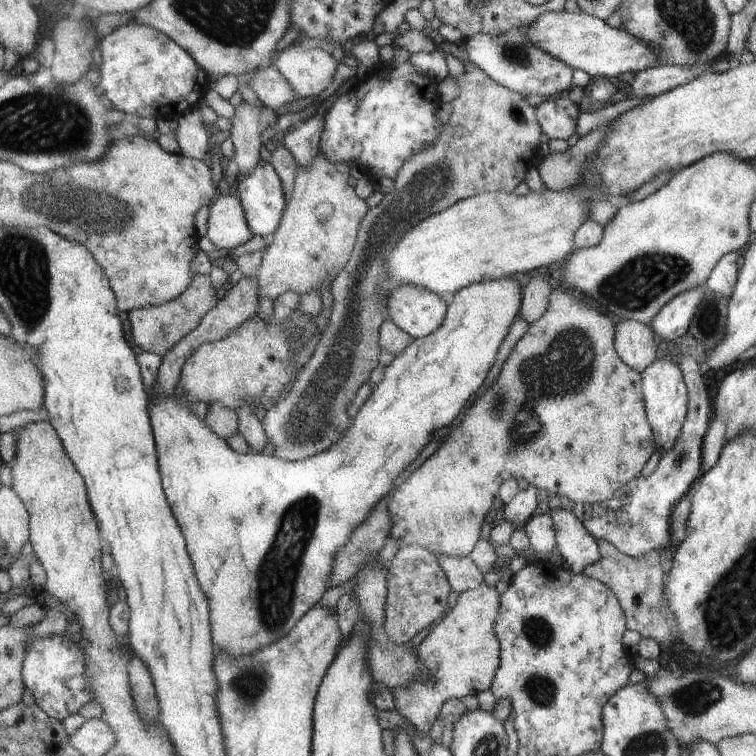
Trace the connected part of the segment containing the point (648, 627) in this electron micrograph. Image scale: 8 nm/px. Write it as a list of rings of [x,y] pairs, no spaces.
[[[597,540],[595,544],[597,544],[597,550],[599,550],[599,560],[585,566],[581,570],[581,574],[597,580],[615,596],[619,608],[623,610],[625,630],[633,630],[641,636],[641,639],[651,638],[653,642],[663,644],[663,646],[669,646],[672,641],[675,644],[673,628],[667,624],[663,614],[661,614],[663,570],[659,565],[657,551],[643,552],[639,558],[633,558],[624,555],[603,540]]]

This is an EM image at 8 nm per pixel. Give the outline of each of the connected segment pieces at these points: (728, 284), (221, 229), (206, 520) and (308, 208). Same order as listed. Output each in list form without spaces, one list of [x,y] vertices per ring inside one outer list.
[[[731,250],[717,260],[717,264],[713,266],[707,280],[704,282],[704,285],[711,292],[717,292],[717,294],[721,294],[721,297],[727,299],[731,296],[739,270],[737,268],[737,257],[737,252]]]
[[[225,195],[209,206],[207,234],[216,248],[235,250],[255,238],[239,197]]]
[[[500,278],[499,280],[488,280],[487,282],[477,283],[469,288],[464,288],[452,298],[448,305],[448,313],[443,322],[443,326],[437,332],[426,336],[425,338],[414,339],[413,344],[405,349],[403,354],[395,357],[394,360],[383,369],[383,379],[372,391],[370,397],[360,406],[356,417],[352,422],[349,432],[327,451],[321,454],[309,457],[301,461],[281,460],[271,455],[260,455],[253,453],[238,454],[232,446],[227,444],[223,438],[219,438],[211,428],[207,426],[206,421],[201,420],[189,406],[181,404],[181,398],[184,396],[157,396],[153,392],[154,385],[148,390],[150,396],[150,418],[154,428],[154,436],[158,445],[160,472],[162,473],[162,483],[167,498],[170,501],[171,510],[175,518],[179,521],[179,526],[186,535],[186,543],[190,552],[191,560],[195,564],[195,572],[199,572],[199,582],[203,584],[203,590],[207,592],[207,600],[211,600],[211,626],[214,636],[214,644],[218,650],[229,652],[229,656],[239,658],[240,656],[249,656],[257,652],[259,648],[267,648],[271,644],[283,640],[285,636],[294,630],[295,625],[301,620],[331,587],[331,576],[334,575],[335,559],[339,552],[351,542],[351,536],[355,534],[362,524],[371,518],[375,508],[382,503],[387,495],[391,495],[396,488],[400,476],[407,472],[407,468],[419,460],[423,450],[429,446],[432,441],[431,434],[437,430],[452,427],[455,420],[462,413],[466,404],[470,402],[471,397],[486,383],[487,375],[494,367],[499,356],[499,348],[502,347],[503,340],[507,338],[507,331],[510,330],[510,324],[518,318],[522,306],[522,294],[519,290],[520,284],[517,284],[513,278]]]
[[[321,151],[315,158],[315,162],[311,164],[311,168],[298,168],[291,202],[283,212],[278,231],[270,238],[263,264],[257,273],[257,286],[261,298],[269,298],[274,302],[289,291],[298,292],[301,296],[314,289],[320,292],[324,280],[334,281],[345,270],[345,266],[353,256],[359,229],[370,211],[369,204],[365,199],[359,198],[355,188],[349,184],[349,178],[354,175],[352,167],[345,163],[331,162]]]

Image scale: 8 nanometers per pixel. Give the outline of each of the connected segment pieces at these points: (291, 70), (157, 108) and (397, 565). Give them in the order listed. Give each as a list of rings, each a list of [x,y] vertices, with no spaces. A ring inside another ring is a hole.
[[[293,45],[273,66],[287,77],[297,98],[317,98],[333,82],[339,62],[321,48]]]
[[[129,21],[113,30],[100,41],[100,56],[102,63],[99,66],[101,82],[99,88],[107,100],[111,100],[115,109],[138,118],[173,118],[178,119],[197,107],[201,103],[201,96],[207,94],[212,86],[207,80],[208,72],[198,63],[198,60],[187,52],[186,48],[171,40],[167,33],[159,29]]]
[[[419,545],[406,546],[396,552],[388,564],[387,620],[384,629],[395,644],[416,642],[448,612],[451,583],[438,555]]]

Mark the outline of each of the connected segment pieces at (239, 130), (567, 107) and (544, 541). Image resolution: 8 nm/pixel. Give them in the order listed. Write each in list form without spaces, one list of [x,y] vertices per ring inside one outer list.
[[[243,100],[236,107],[237,112],[231,122],[230,139],[235,146],[234,161],[241,174],[251,174],[261,162],[261,134],[265,128],[277,122],[273,109],[249,104]]]
[[[564,95],[547,98],[535,107],[539,128],[548,138],[567,140],[575,133],[575,122],[580,113],[577,104],[569,101]]]
[[[532,515],[522,526],[523,532],[527,534],[529,546],[534,551],[536,560],[547,562],[551,556],[551,551],[555,548],[554,530],[551,518],[544,515]]]

